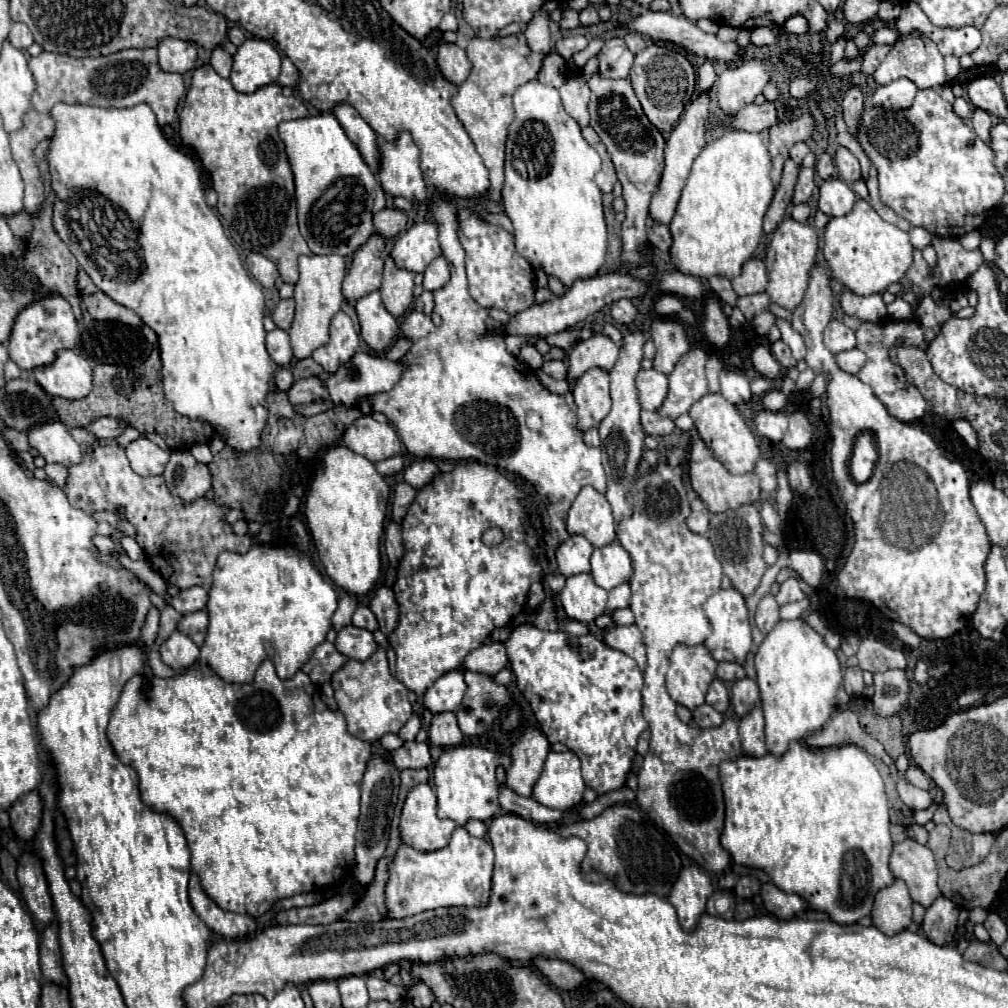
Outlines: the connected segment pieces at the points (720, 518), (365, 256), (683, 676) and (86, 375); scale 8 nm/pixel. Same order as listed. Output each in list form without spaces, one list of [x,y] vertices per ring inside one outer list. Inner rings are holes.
[[[753,503],[753,505],[743,505],[737,511],[715,513],[711,517],[709,539],[715,545],[717,557],[723,563],[723,573],[731,579],[733,587],[743,597],[749,597],[759,587],[759,581],[767,569],[767,565],[763,563],[765,541],[763,541],[763,523],[759,515],[759,507]]]
[[[379,233],[369,237],[369,241],[357,249],[351,269],[343,281],[343,295],[349,301],[357,301],[359,297],[379,289],[387,255],[387,237],[381,237]]]
[[[677,645],[669,657],[667,691],[671,699],[687,709],[695,709],[705,703],[709,683],[715,679],[717,661],[705,649],[705,645],[683,647]]]
[[[77,349],[57,353],[53,365],[27,371],[49,395],[65,399],[83,399],[91,391],[91,363]]]

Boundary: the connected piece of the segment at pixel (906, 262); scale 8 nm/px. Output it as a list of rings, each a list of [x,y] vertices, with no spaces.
[[[859,199],[851,213],[833,217],[825,227],[823,255],[835,279],[857,295],[883,293],[887,285],[897,283],[913,263],[913,245],[909,233],[883,221],[877,211]]]

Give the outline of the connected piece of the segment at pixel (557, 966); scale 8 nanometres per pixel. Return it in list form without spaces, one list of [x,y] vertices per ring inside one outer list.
[[[533,959],[533,965],[551,979],[551,983],[557,989],[581,989],[583,983],[587,983],[585,975],[577,971],[573,965],[559,961],[559,959]]]

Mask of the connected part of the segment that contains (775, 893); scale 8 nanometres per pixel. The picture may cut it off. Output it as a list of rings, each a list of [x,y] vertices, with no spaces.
[[[765,883],[761,887],[761,897],[765,901],[765,907],[769,913],[773,913],[775,917],[781,919],[789,919],[791,915],[797,915],[801,911],[809,911],[809,905],[805,899],[801,899],[795,893],[785,893],[781,889],[777,889],[773,883]]]

